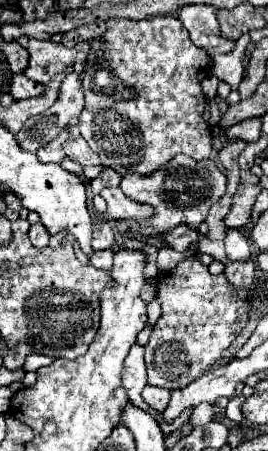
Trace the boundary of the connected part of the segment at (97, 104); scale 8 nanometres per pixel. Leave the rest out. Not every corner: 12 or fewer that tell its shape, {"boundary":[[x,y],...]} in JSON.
{"boundary":[[178,17],[106,21],[82,137],[148,177],[212,151],[208,53]]}

